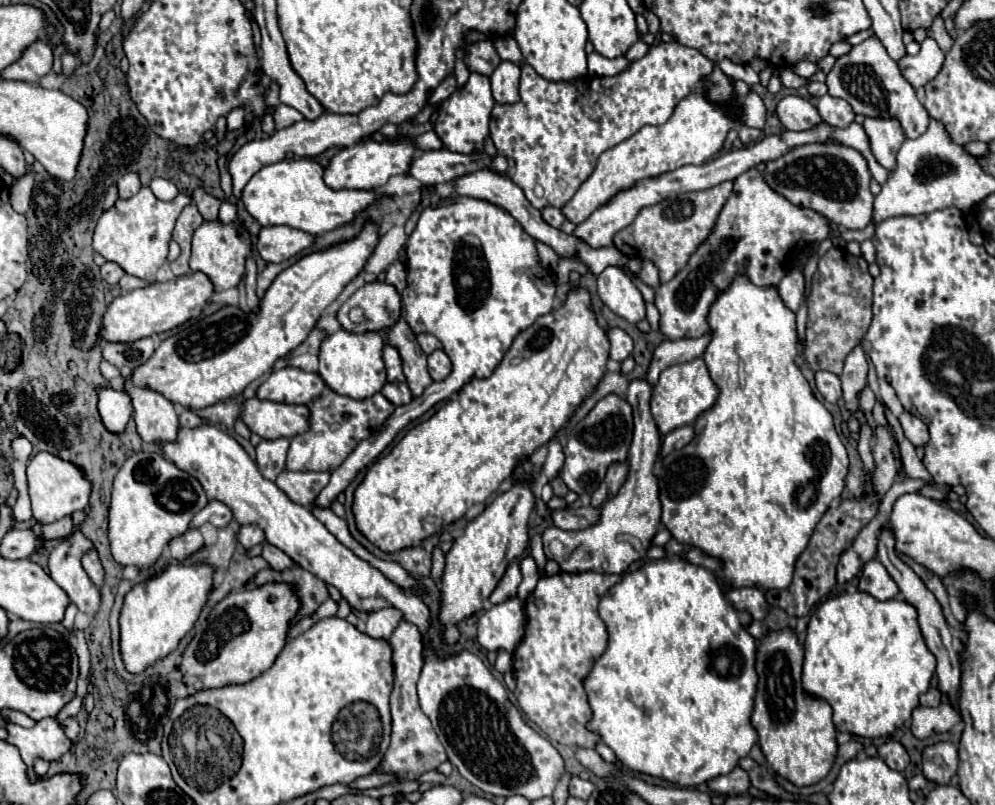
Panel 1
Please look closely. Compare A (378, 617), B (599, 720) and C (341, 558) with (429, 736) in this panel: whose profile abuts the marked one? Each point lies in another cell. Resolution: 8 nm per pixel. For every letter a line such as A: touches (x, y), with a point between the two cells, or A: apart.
A: touches (395, 629)
B: apart
C: touches (413, 624)

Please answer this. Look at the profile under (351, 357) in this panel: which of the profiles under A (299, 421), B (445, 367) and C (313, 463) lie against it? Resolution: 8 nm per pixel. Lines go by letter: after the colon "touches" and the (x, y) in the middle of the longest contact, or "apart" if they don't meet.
A: apart
B: apart
C: touches (350, 396)

